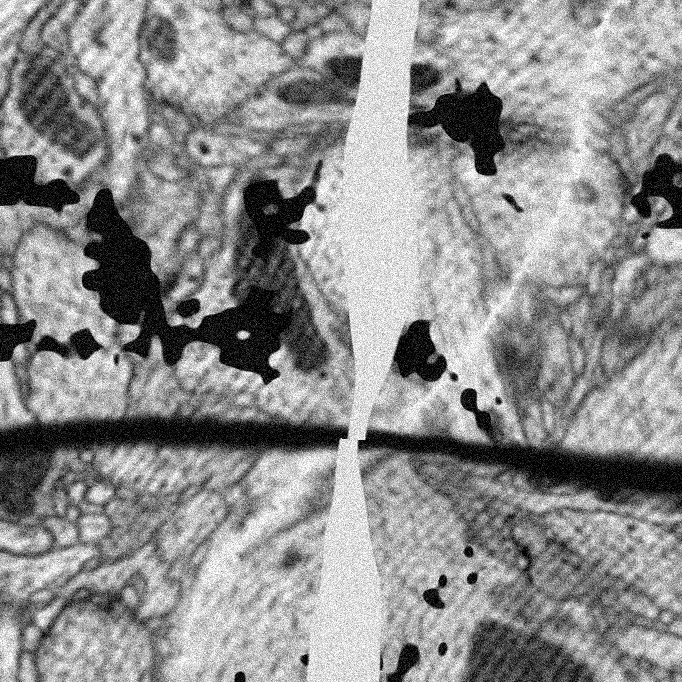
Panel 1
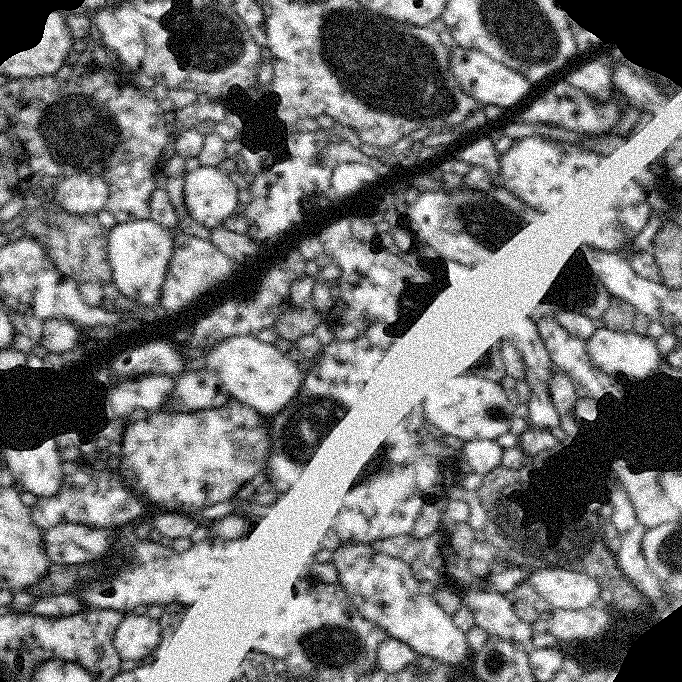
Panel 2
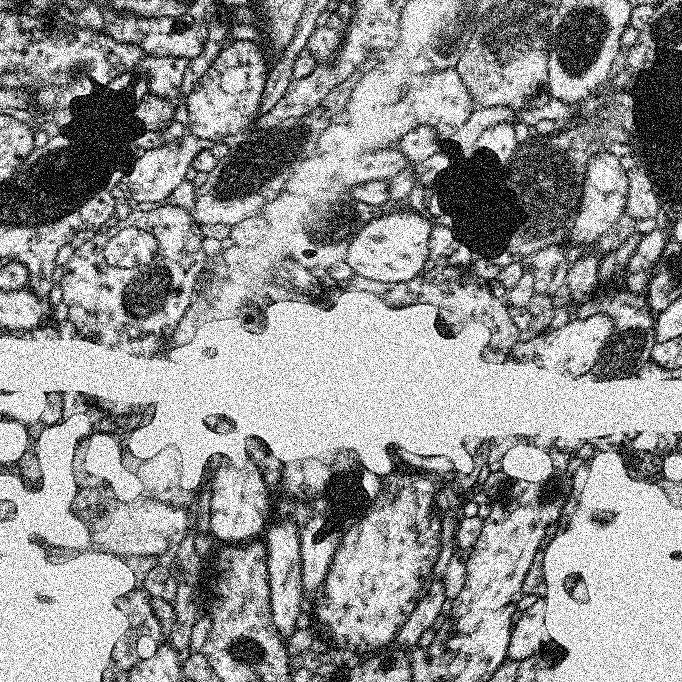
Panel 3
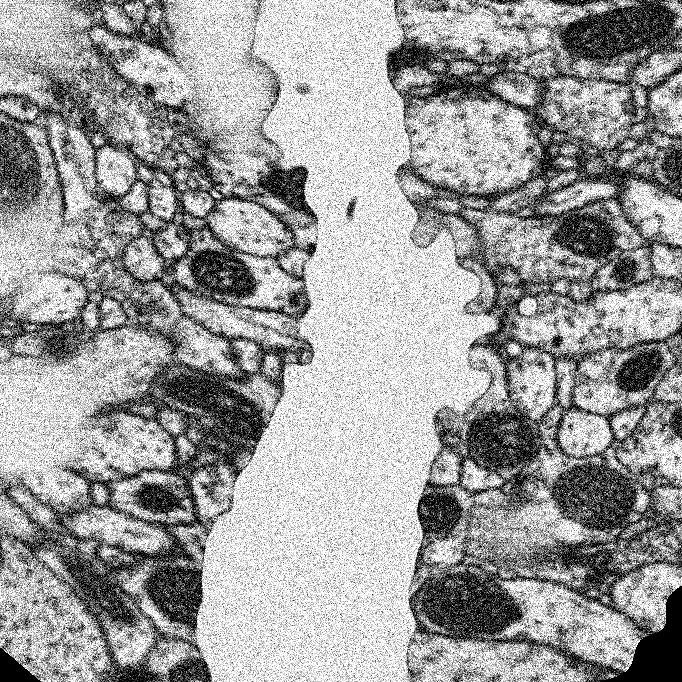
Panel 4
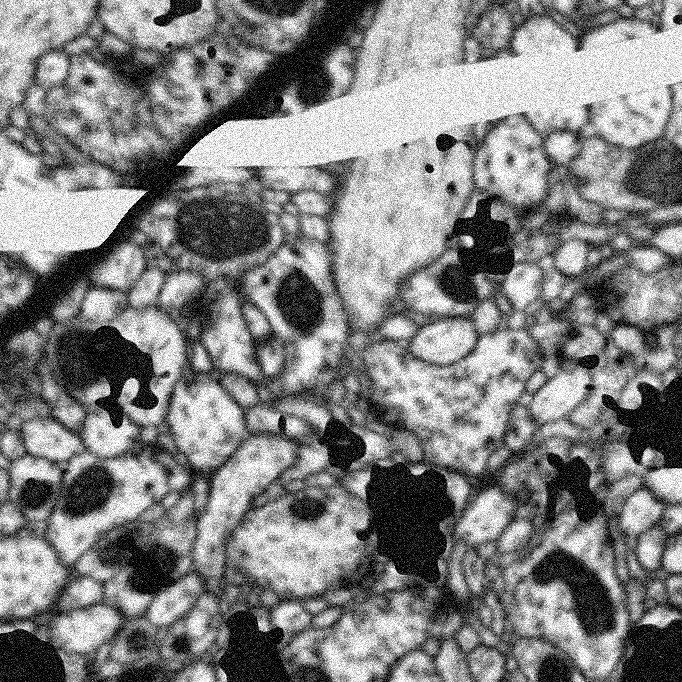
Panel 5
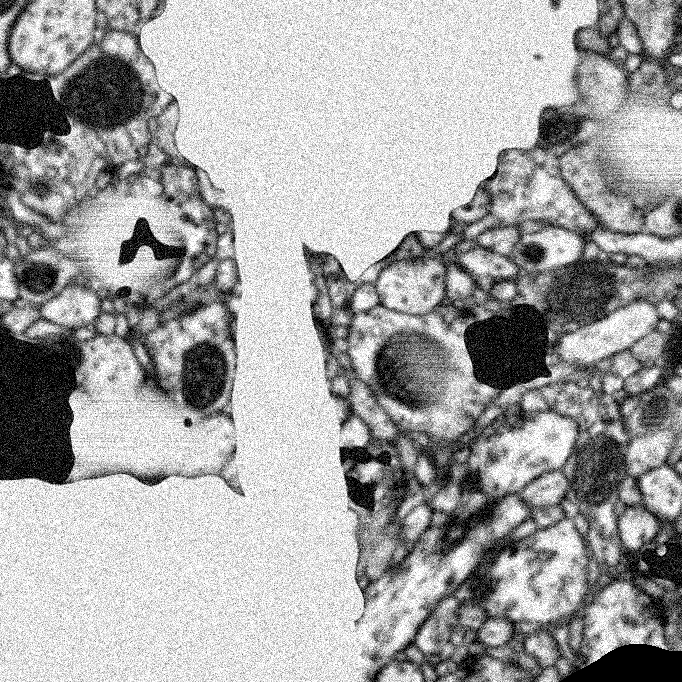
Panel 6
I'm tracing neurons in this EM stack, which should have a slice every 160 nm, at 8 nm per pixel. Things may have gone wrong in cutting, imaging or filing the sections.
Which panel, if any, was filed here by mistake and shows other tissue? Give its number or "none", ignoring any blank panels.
1

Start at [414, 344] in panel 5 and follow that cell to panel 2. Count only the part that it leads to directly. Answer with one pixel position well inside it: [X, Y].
[464, 406]

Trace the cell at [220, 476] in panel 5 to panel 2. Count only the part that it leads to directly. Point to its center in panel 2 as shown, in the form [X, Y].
[265, 378]

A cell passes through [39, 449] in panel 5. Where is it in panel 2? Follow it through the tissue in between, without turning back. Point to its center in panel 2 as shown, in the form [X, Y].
[84, 194]

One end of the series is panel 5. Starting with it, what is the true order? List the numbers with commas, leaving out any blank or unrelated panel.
5, 4, 6, 3, 2

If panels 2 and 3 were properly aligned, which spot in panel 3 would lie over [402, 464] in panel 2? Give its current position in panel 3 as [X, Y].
[448, 312]

